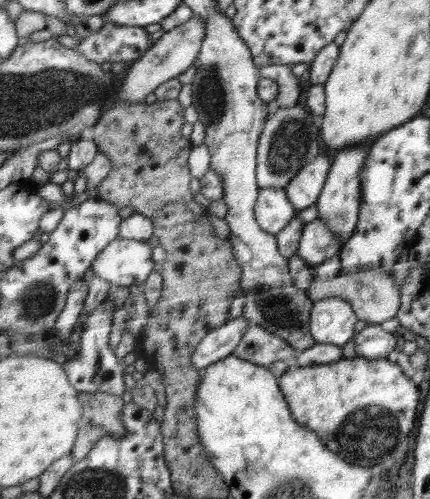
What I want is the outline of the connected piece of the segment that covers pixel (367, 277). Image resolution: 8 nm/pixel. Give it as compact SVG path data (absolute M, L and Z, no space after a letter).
M376 270L374 272L363 272L354 275L339 274L328 281L314 281L314 285L308 289L308 299L313 302L329 297L339 297L350 305L353 305L354 312L362 321L369 324L381 324L392 319L400 311L401 307L401 286L397 285L391 274Z

